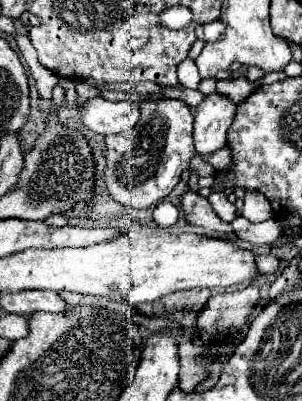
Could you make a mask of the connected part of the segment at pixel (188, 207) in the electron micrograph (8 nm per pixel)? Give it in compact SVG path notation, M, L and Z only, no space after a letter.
M187 190L181 196L181 208L185 214L185 220L193 226L201 226L209 232L217 232L219 236L229 236L233 234L233 226L227 222L221 222L217 214L213 214L213 208L205 198L201 198L197 192Z

